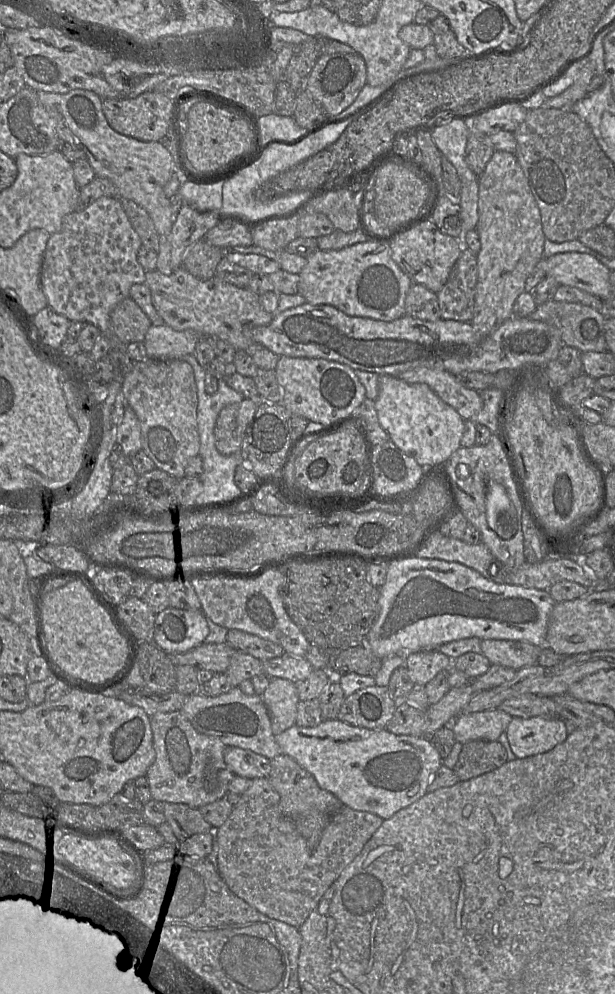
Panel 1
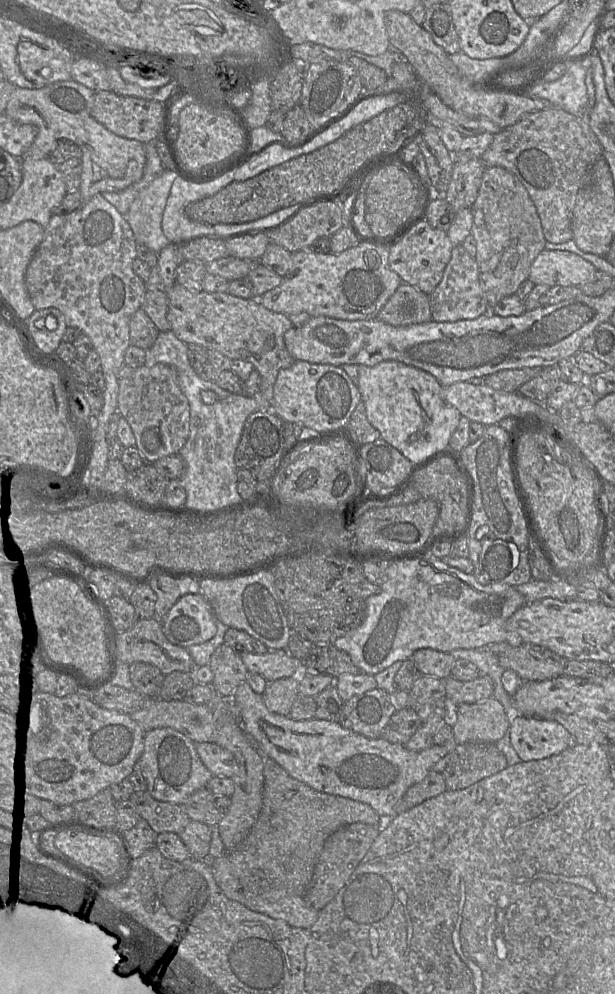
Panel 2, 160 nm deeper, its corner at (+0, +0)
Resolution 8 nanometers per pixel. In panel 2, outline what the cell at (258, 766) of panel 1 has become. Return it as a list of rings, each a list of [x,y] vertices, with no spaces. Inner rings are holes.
[[[198,742],[196,749],[201,761],[213,775],[231,778],[236,773],[237,761],[227,749],[214,742]]]

